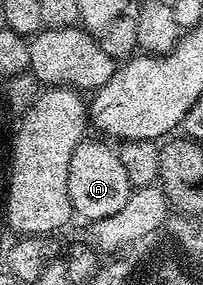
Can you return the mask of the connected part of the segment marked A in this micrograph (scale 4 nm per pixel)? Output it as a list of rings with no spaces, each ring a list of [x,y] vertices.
[[[82,139],[71,155],[71,163],[67,167],[67,191],[73,204],[74,214],[78,218],[86,217],[86,222],[92,223],[99,219],[107,219],[107,215],[115,215],[115,211],[127,203],[131,186],[127,170],[120,162],[116,148],[112,149],[104,140],[89,141]]]

